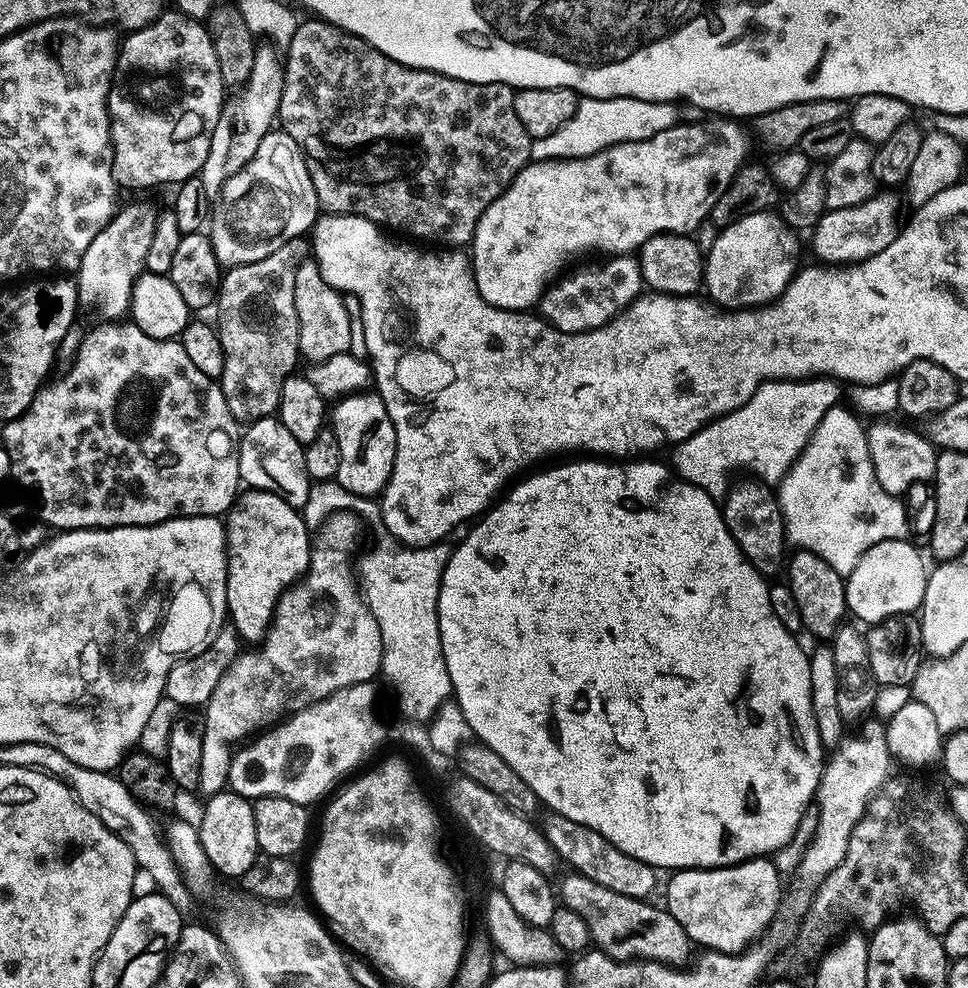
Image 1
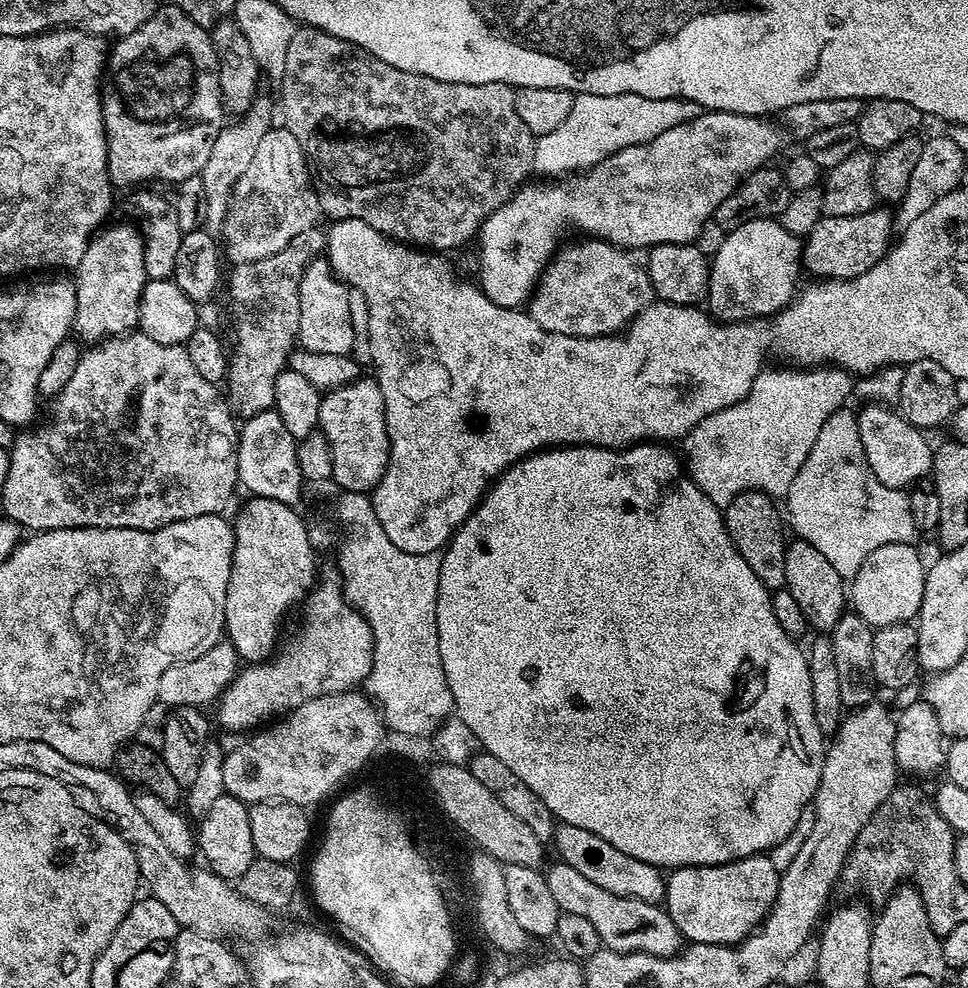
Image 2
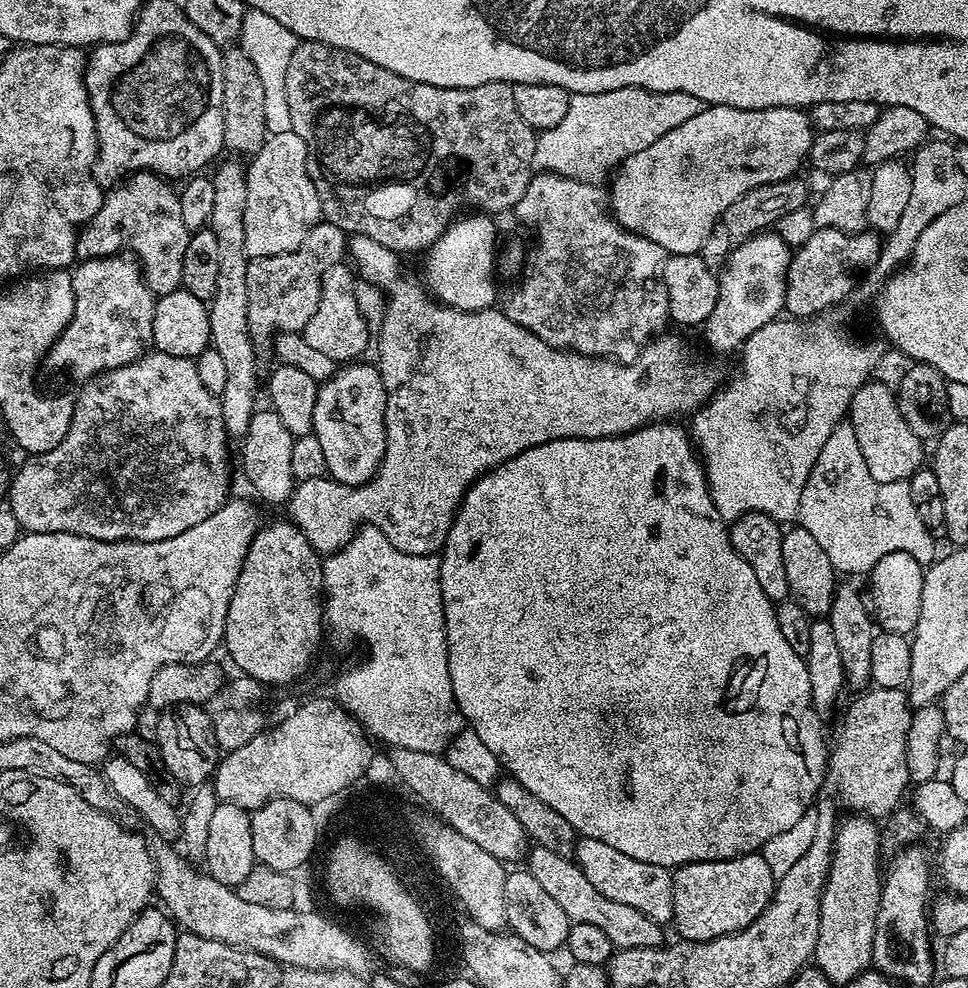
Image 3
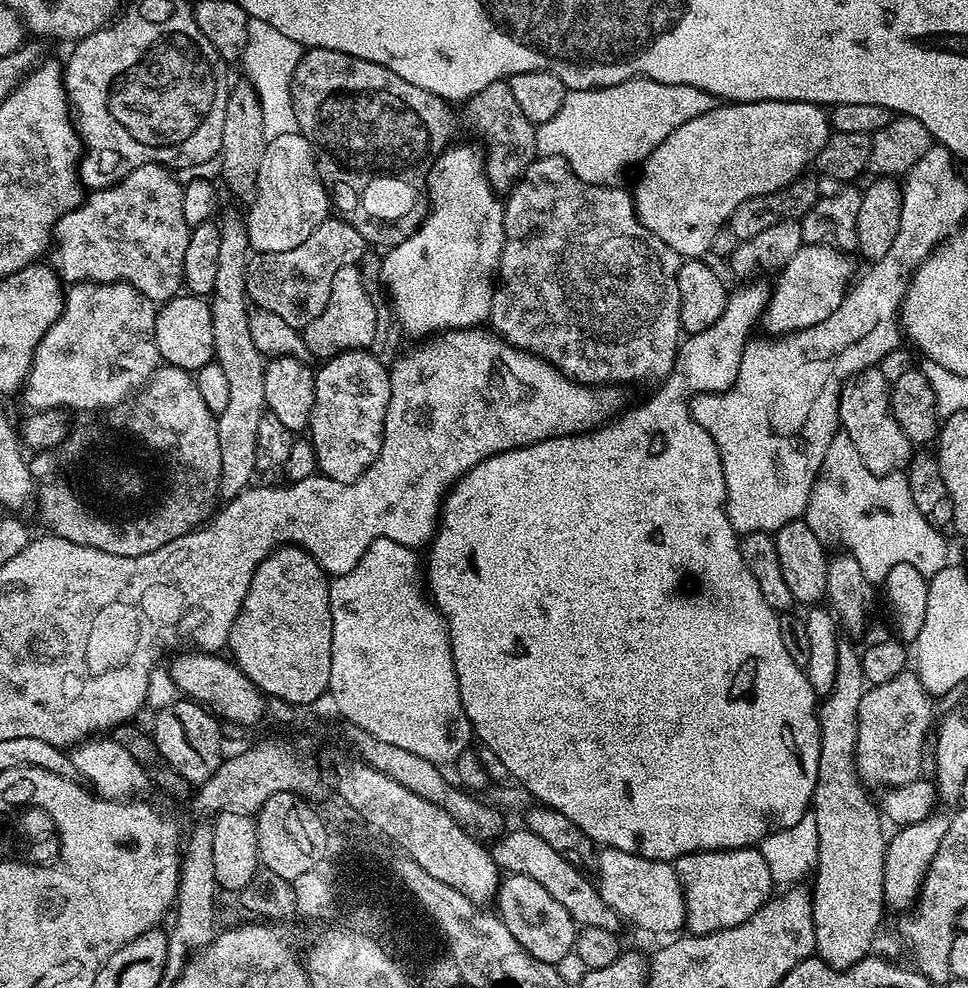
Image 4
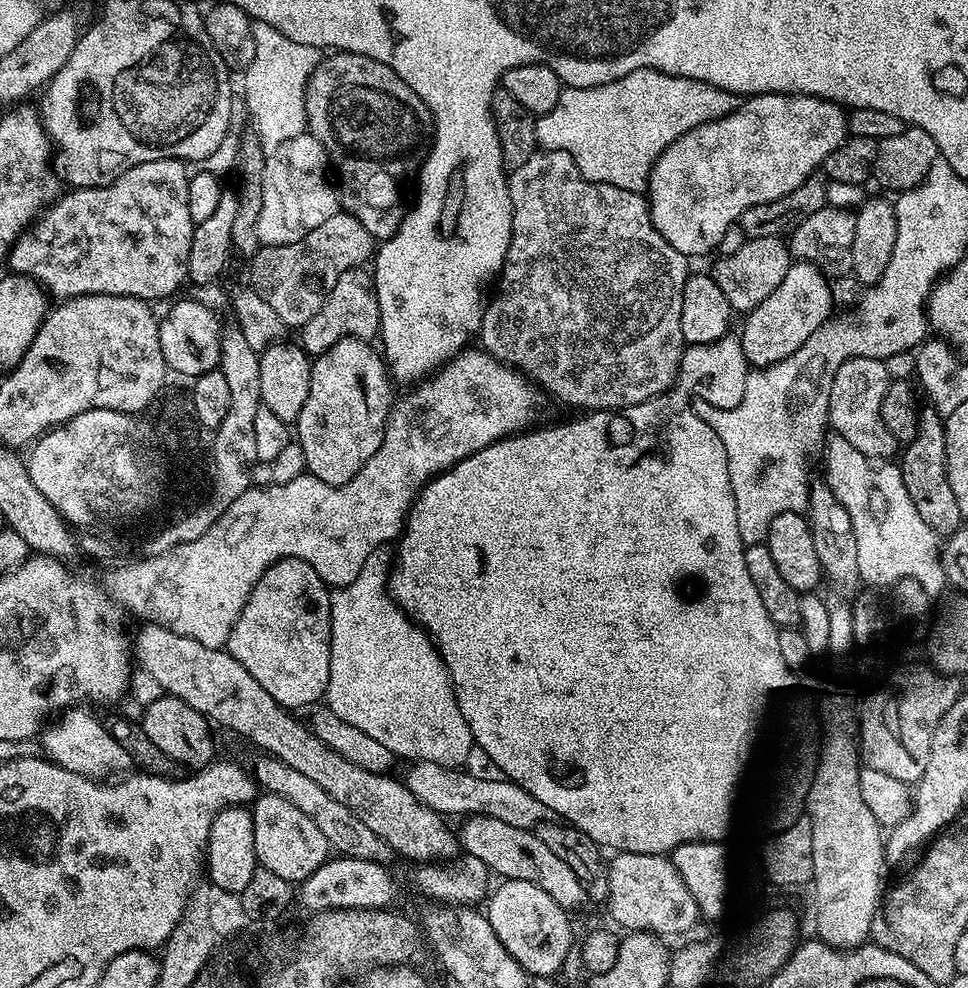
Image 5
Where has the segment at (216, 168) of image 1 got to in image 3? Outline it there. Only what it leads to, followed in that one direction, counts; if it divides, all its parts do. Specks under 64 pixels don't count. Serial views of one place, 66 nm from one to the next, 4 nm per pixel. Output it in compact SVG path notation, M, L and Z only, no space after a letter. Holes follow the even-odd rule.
M228 158L219 161L220 169L211 173L214 182L214 214L211 230L218 238L218 287L214 298L208 304L210 318L210 346L218 350L226 365L226 390L222 390L220 405L222 418L229 437L243 438L248 435L250 418L258 410L256 404L256 352L248 329L248 295L246 294L246 236L242 218L246 212L246 175L245 165L239 159Z

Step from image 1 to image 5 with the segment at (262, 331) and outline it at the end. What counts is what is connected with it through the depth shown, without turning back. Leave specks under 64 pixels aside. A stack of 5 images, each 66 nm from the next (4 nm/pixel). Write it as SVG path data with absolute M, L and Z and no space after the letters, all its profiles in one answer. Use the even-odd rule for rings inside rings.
M341 210L334 214L334 218L326 218L322 226L310 230L306 238L298 238L298 242L261 246L250 258L250 287L270 302L270 310L282 318L285 326L296 330L322 310L322 302L326 302L330 290L334 290L334 282L338 282L346 270L361 267L373 256L374 241L366 226L362 226L356 216Z

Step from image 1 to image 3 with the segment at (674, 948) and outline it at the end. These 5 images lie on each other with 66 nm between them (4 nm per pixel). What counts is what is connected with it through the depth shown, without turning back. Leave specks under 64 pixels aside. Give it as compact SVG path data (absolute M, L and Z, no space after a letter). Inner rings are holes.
M536 846L527 853L526 871L530 873L538 886L546 890L548 899L553 900L562 910L566 910L571 923L590 923L610 938L616 950L622 948L658 948L661 947L661 925L654 923L642 910L634 910L634 906L626 906L623 902L614 902L614 898L606 898L606 894L598 894L590 882L586 882L586 874L576 865L575 859L558 854L554 850Z

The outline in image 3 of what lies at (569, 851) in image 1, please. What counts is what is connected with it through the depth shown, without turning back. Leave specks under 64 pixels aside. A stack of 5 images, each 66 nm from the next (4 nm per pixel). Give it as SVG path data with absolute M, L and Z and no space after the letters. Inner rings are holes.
M589 836L577 839L574 859L582 874L586 874L586 882L590 882L598 894L606 894L606 898L614 898L614 902L623 902L626 906L634 906L634 910L642 910L646 918L661 926L671 921L674 894L673 873L669 869L654 866L654 862L638 862L638 858L630 858L630 854L622 854L622 850Z

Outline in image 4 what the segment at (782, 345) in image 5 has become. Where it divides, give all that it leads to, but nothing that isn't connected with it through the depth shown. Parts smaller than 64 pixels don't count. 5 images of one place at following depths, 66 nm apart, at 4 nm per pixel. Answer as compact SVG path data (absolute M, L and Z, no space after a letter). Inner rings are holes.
M804 244L795 252L784 267L777 273L778 280L772 286L768 304L761 318L761 327L767 335L788 335L825 321L841 305L847 292L847 286L853 281L854 264L845 251L831 244Z

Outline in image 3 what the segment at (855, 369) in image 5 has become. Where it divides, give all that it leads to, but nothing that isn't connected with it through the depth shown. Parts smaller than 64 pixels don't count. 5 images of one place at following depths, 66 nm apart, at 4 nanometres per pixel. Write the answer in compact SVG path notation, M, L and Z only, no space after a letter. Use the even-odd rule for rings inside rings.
M875 382L863 384L850 402L846 420L854 426L862 458L866 458L866 466L870 469L870 474L878 478L878 482L909 481L925 463L925 445L914 434L914 430L906 426L906 418L902 418L896 404L895 391L891 387Z

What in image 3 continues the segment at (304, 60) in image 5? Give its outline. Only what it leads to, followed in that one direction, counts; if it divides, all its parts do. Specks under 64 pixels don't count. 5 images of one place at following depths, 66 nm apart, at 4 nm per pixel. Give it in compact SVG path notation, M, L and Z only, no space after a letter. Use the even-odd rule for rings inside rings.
M248 8L242 18L242 30L238 37L239 47L254 62L258 70L258 79L262 81L262 90L266 90L266 126L271 134L286 134L292 130L290 106L286 106L286 70L290 66L298 41L294 33L286 30L282 22L264 14L257 8Z

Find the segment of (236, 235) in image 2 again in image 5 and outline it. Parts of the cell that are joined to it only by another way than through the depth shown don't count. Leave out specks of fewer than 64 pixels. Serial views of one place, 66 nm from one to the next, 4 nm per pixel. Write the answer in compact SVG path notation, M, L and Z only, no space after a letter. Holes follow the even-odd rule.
M311 134L290 138L273 152L267 153L262 182L262 215L258 218L261 245L282 246L306 238L310 230L322 226L326 218L341 211L342 200L328 181L330 161L326 150Z

